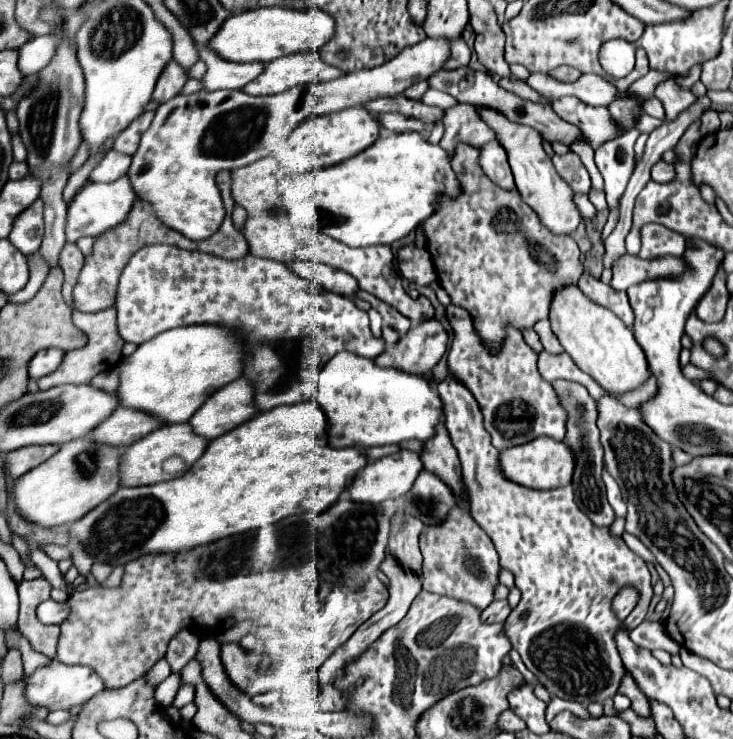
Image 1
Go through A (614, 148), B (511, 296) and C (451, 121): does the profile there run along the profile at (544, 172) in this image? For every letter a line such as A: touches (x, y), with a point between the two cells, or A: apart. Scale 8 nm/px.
A: apart
B: touches (537, 216)
C: touches (486, 122)

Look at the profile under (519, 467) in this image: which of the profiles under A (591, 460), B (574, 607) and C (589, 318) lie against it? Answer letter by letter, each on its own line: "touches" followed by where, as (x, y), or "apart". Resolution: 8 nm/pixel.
A: touches (574, 456)
B: touches (525, 485)
C: apart

